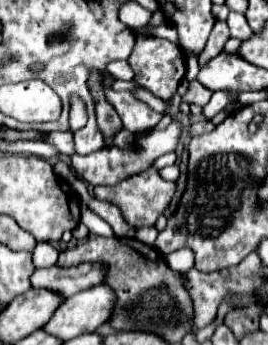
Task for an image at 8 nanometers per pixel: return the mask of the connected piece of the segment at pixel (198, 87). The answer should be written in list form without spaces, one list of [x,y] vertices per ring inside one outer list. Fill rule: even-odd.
[[[193,80],[191,84],[189,84],[189,92],[183,96],[183,100],[185,102],[189,102],[189,104],[197,104],[197,106],[205,106],[207,102],[209,102],[209,98],[211,98],[211,90],[207,90],[201,82],[197,82],[197,80]]]

